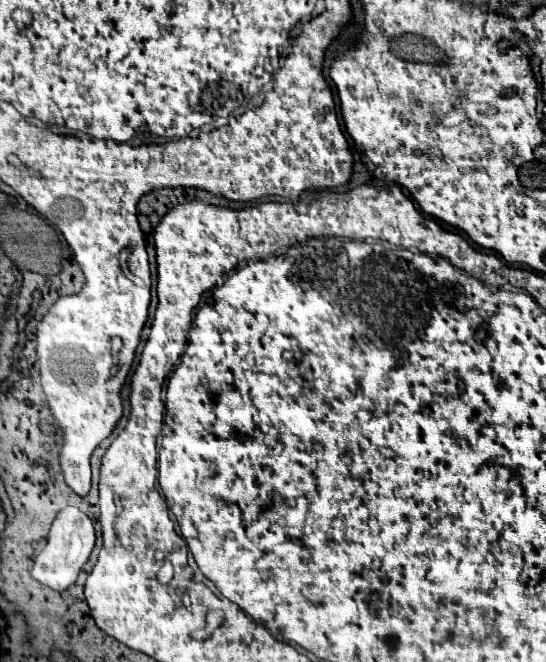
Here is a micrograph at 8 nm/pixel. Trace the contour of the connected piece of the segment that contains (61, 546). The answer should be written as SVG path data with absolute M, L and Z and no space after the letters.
M65 507L53 521L53 527L47 537L47 545L37 555L31 575L41 585L45 585L53 591L65 591L77 581L81 567L85 565L85 561L89 559L89 555L93 551L93 545L95 545L95 531L93 531L91 519L77 507Z

